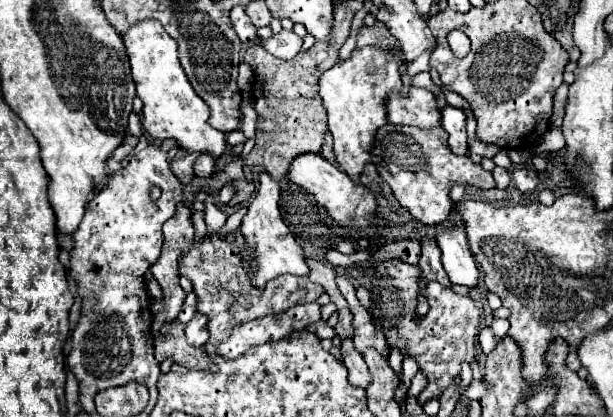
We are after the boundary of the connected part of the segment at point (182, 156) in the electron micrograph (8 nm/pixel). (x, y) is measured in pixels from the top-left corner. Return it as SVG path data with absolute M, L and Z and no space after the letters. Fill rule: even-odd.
M178 149L178 153L176 153L176 157L172 159L172 173L182 181L182 183L190 183L190 179L192 179L192 165L194 165L194 161L196 161L196 157L198 157L200 153L190 153L190 151L186 151L186 149Z

